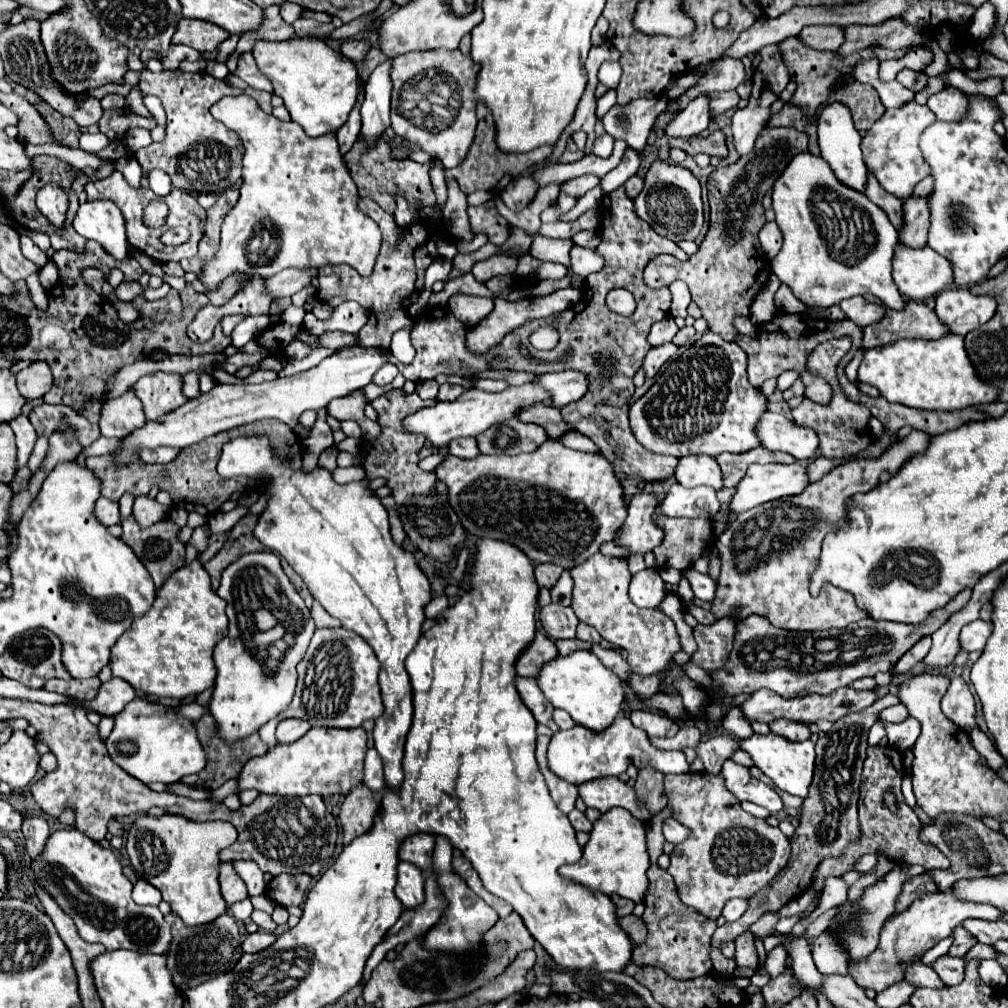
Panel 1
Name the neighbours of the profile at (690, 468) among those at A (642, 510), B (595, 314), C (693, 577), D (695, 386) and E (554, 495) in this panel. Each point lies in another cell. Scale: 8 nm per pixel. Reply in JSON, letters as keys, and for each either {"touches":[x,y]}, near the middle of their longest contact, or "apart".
{"A":"apart","B":{"touches":[675,468]},"C":"apart","D":{"touches":[697,454]},"E":"apart"}

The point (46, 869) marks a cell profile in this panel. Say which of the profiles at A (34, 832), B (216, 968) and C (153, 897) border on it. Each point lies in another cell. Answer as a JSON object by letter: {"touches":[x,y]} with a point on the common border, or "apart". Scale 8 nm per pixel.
{"A":{"touches":[42,852]},"B":{"touches":[171,934]},"C":{"touches":[139,903]}}

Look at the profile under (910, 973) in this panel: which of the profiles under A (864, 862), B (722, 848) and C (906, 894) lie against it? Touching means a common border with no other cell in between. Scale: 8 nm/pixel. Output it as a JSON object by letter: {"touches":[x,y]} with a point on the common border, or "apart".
{"A":"apart","B":"apart","C":"apart"}

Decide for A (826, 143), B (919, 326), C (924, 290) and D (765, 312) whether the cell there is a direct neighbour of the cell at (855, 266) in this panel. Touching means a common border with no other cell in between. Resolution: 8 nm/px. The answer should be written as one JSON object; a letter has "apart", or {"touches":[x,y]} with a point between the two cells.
{"A":{"touches":[837,179]},"B":{"touches":[896,310]},"C":{"touches":[892,276]},"D":{"touches":[777,277]}}

